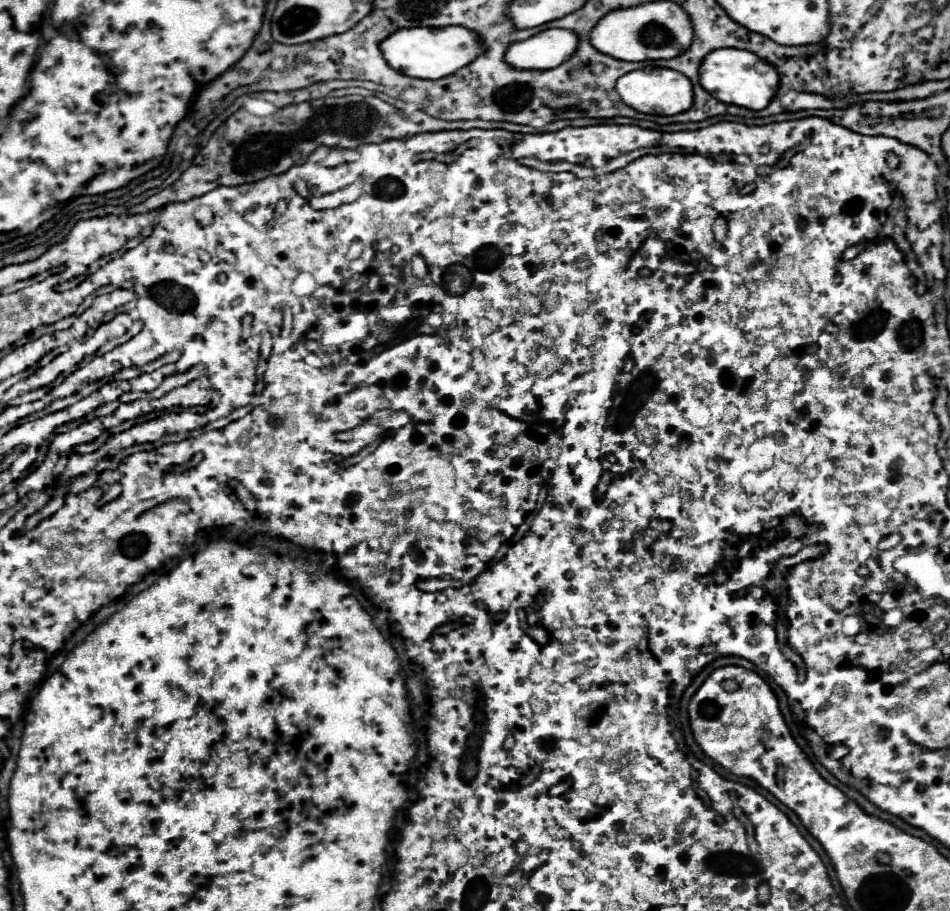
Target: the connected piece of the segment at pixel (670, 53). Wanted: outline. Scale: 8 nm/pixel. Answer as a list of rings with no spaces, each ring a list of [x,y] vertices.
[[[647,2],[627,10],[613,10],[599,20],[591,32],[591,44],[613,58],[641,62],[641,60],[669,60],[681,56],[693,42],[691,16],[675,2]]]

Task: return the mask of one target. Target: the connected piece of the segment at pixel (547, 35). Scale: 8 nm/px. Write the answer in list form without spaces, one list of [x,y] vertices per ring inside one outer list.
[[[547,28],[535,36],[515,42],[507,48],[505,60],[523,70],[551,70],[569,60],[579,44],[579,36],[573,30]]]

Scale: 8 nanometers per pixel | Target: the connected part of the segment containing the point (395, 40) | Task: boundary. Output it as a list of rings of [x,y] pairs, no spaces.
[[[445,26],[445,28],[409,28],[397,30],[385,42],[381,42],[381,50],[385,60],[397,72],[421,78],[421,80],[439,80],[451,76],[463,66],[471,64],[479,54],[483,54],[483,42],[479,42],[479,34],[467,30],[463,26]]]

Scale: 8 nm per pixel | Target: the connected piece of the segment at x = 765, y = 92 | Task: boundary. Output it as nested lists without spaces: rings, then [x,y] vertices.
[[[737,48],[713,50],[703,60],[699,74],[701,74],[701,86],[711,96],[715,96],[725,104],[743,106],[749,110],[767,108],[767,104],[777,96],[777,90],[779,90],[779,74],[775,66],[771,66],[769,62],[763,62],[763,58],[759,58],[749,50],[737,50]]]

